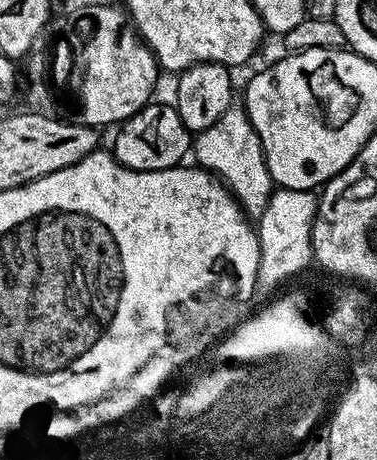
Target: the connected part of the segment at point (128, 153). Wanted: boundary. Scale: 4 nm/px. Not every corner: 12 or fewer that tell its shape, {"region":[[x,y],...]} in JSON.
{"region":[[150,101],[120,123],[111,153],[132,170],[182,165],[191,131]]}

